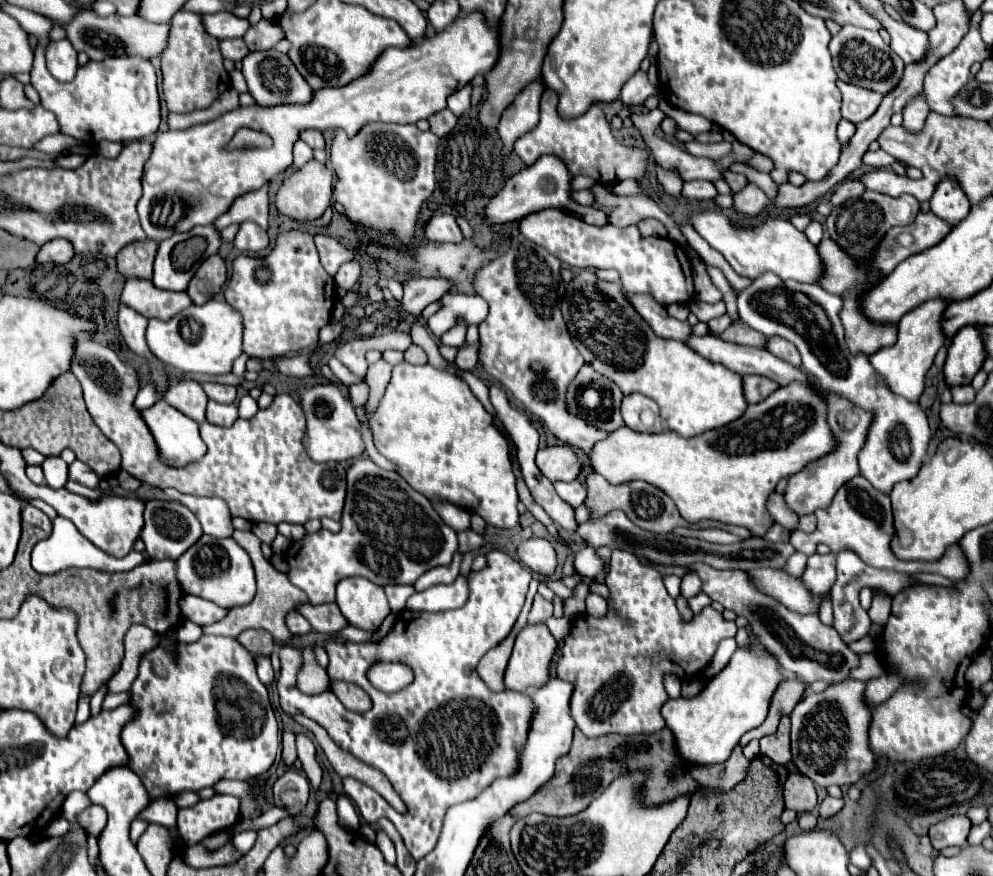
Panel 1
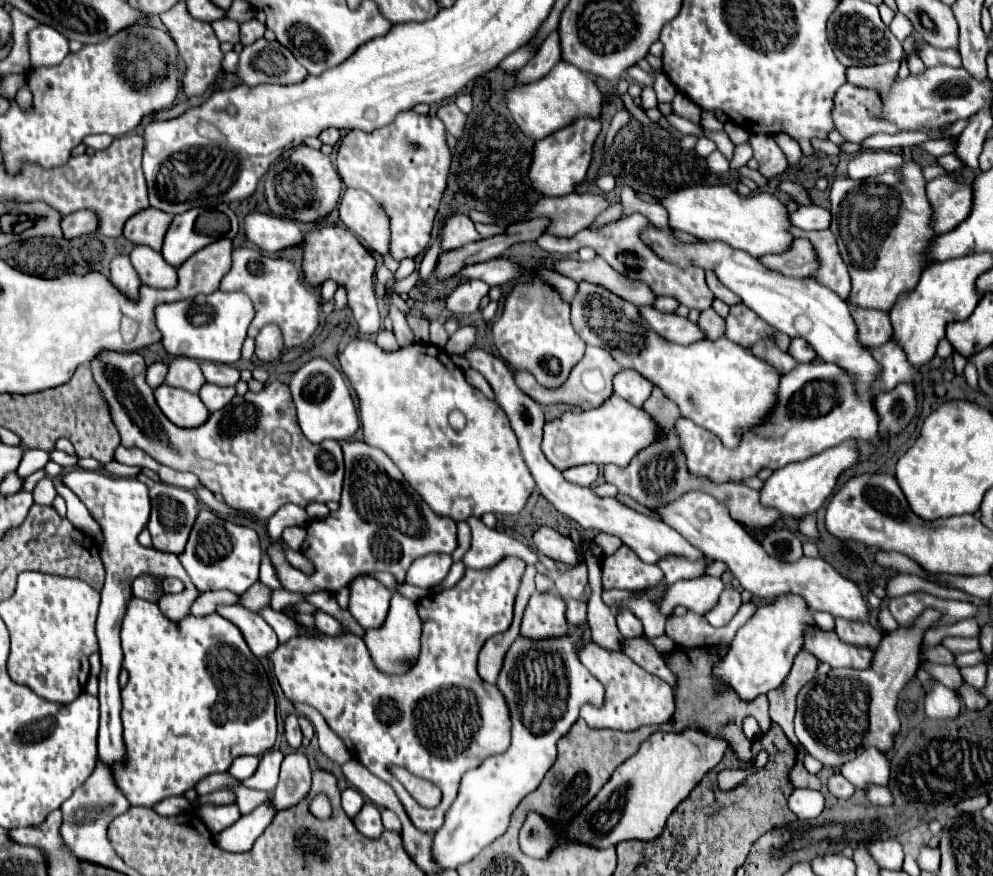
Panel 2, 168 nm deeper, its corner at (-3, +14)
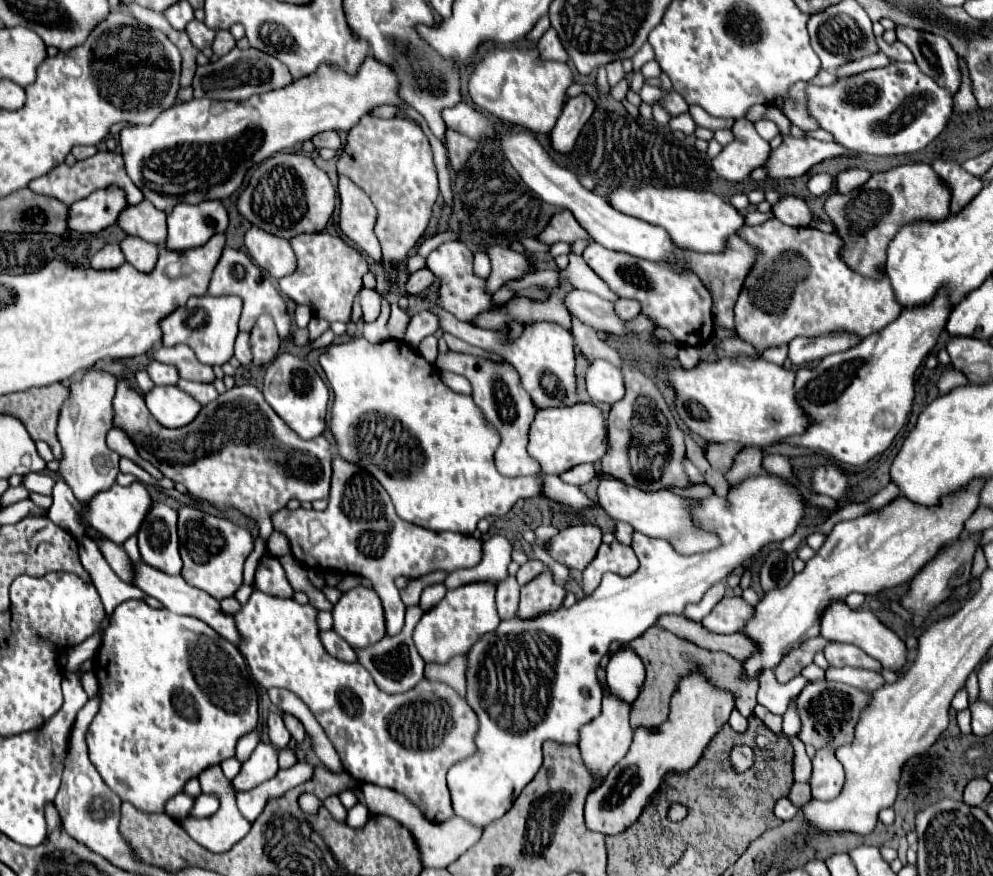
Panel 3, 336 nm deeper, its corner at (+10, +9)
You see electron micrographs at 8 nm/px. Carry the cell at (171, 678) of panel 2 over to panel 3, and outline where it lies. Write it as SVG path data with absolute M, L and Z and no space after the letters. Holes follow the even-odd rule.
M126 600L114 610L110 628L104 632L102 646L98 648L98 652L94 656L94 674L96 674L96 680L98 680L100 710L94 716L92 724L88 726L88 732L86 732L90 762L100 772L100 776L110 786L110 790L114 790L124 802L134 804L142 812L164 814L164 804L170 798L174 798L174 794L182 792L184 784L190 778L198 776L206 766L212 766L214 762L220 764L222 760L232 758L238 738L244 736L246 732L254 730L256 724L258 724L258 702L256 702L254 680L252 680L252 676L248 672L248 666L246 666L246 660L242 658L238 648L234 644L226 642L226 638L222 638L220 634L214 634L214 630L210 630L210 626L206 626L198 618L170 614L168 610L154 610L148 604L144 604L142 600Z

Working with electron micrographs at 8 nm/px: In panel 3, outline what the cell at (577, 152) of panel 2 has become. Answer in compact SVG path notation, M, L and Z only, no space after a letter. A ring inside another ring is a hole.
M580 94L576 98L570 98L564 104L564 110L550 134L552 148L560 154L568 154L574 148L574 142L582 130L582 126L588 122L590 114L594 112L596 102L588 94Z

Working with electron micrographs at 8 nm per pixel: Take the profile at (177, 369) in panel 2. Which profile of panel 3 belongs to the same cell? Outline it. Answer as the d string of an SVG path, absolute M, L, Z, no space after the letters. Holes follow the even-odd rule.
M152 360L146 370L148 370L148 374L156 386L174 386L178 382L178 372L168 364Z

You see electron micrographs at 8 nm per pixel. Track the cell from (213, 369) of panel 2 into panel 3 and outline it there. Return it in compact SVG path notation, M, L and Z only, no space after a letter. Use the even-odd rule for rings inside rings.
M158 346L156 350L152 350L152 358L174 366L178 370L180 378L196 380L196 382L212 382L214 380L212 366L198 362L196 354L188 346L174 346L174 348Z

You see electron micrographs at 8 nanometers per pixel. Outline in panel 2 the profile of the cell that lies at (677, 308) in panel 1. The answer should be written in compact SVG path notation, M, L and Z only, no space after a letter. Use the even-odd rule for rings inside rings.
M657 297L657 301L655 301L655 307L657 307L659 311L673 313L673 311L677 311L677 307L679 307L679 301L677 301L677 299L673 299L673 297Z

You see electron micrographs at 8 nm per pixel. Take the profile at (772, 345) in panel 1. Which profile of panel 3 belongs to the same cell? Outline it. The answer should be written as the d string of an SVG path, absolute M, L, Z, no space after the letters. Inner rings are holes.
M834 332L824 334L816 338L794 338L788 346L788 358L792 364L804 364L804 362L818 362L830 354L850 350L854 344L858 344L862 338L848 334L848 332Z

